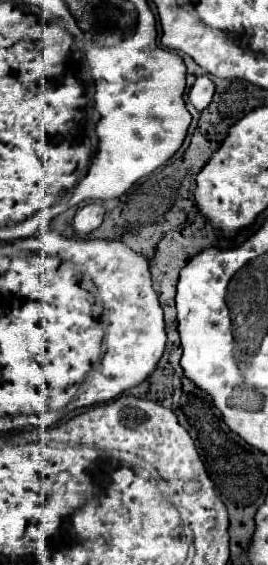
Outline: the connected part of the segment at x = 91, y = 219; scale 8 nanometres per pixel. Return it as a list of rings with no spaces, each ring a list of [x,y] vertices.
[[[98,202],[84,206],[82,210],[78,210],[78,214],[76,214],[76,218],[74,218],[74,228],[76,228],[76,232],[80,232],[82,236],[90,234],[92,230],[96,230],[96,228],[102,224],[104,214],[106,214],[106,208],[104,208],[102,204],[98,204]]]

